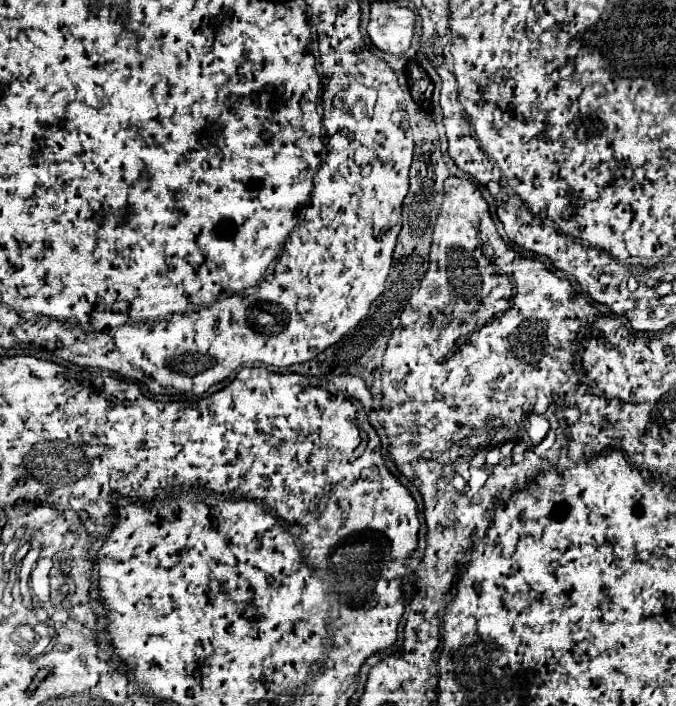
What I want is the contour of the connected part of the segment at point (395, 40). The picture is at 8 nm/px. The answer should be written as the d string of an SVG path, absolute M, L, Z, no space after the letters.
M372 3L368 35L378 51L402 55L412 47L416 15L408 7L390 3Z

